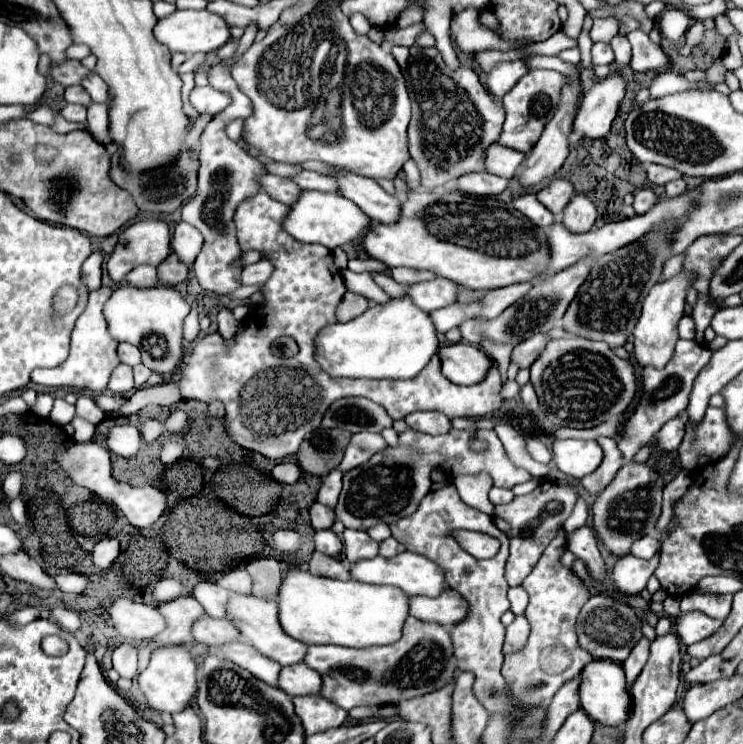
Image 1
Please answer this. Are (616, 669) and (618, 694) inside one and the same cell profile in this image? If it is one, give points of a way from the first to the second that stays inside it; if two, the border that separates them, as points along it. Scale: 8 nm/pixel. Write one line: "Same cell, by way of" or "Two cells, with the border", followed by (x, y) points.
Same cell, by way of (616, 682)

